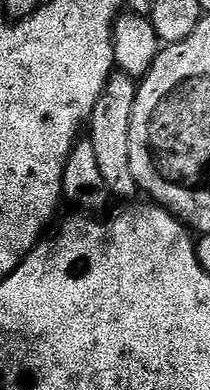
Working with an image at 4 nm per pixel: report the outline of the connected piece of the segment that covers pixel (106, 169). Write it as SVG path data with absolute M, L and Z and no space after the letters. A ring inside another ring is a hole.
M116 73L104 86L98 105L94 105L90 120L90 138L94 145L94 154L98 157L98 170L102 181L113 196L128 199L137 194L138 188L130 173L130 117L136 100L137 82L126 74Z

